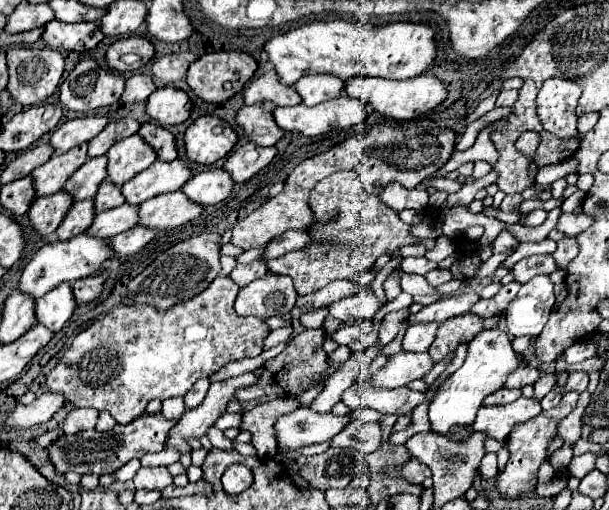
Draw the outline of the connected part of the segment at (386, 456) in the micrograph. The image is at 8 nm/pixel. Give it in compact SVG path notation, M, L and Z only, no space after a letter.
M387 441L381 443L381 447L369 455L365 455L365 461L367 461L367 467L373 469L373 471L381 471L383 467L391 467L391 465L401 465L403 461L407 461L411 455L407 453L405 445L401 447L395 447L395 445L389 445Z

